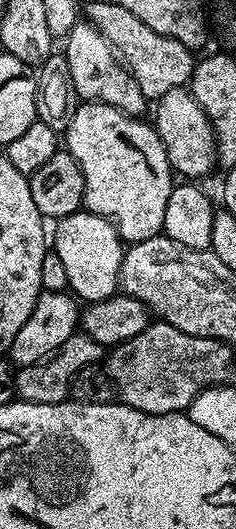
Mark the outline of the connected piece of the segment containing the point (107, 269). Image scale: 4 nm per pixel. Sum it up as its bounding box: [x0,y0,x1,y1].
[53,211,125,303]

